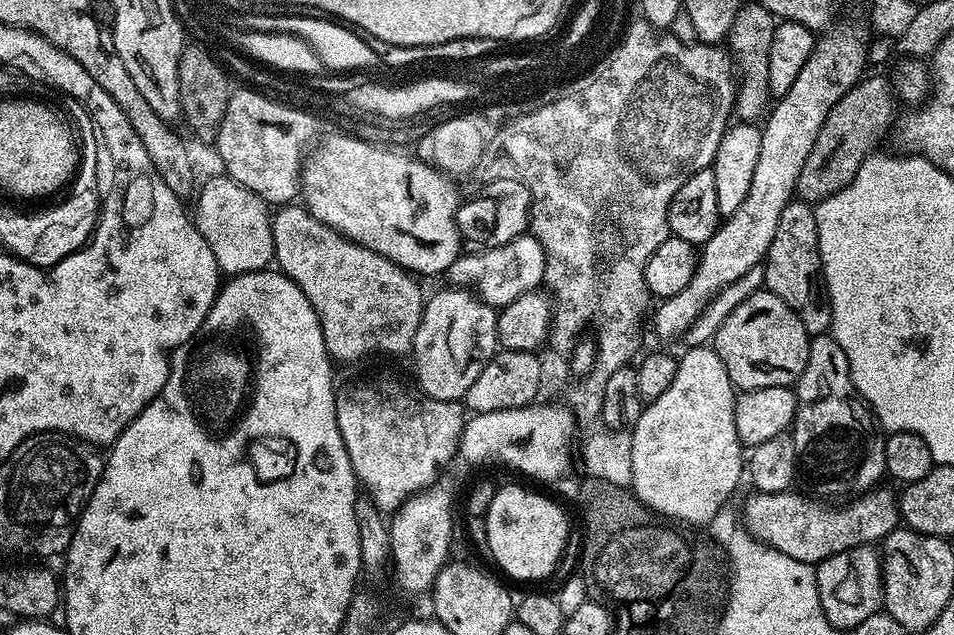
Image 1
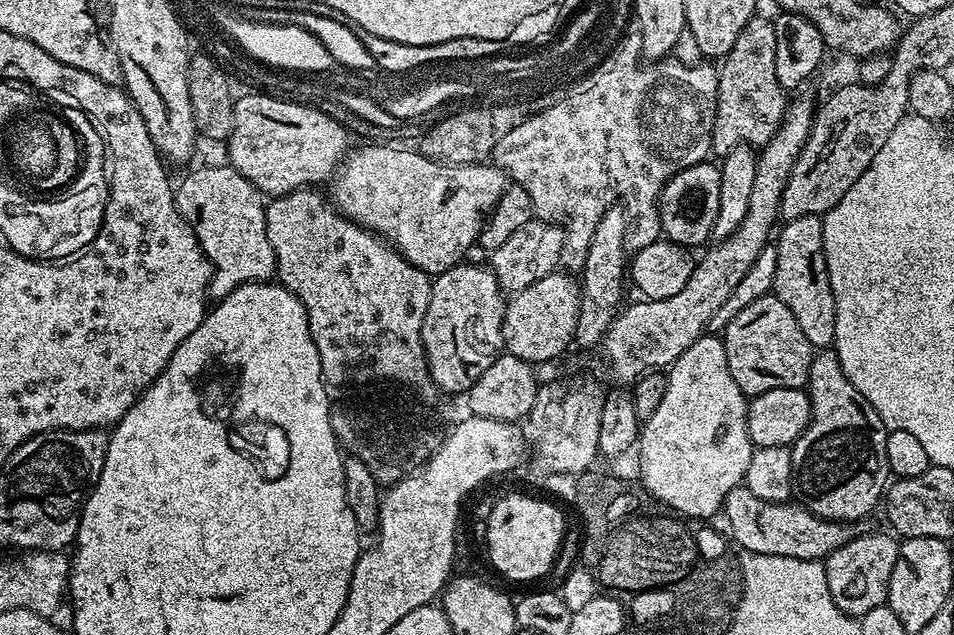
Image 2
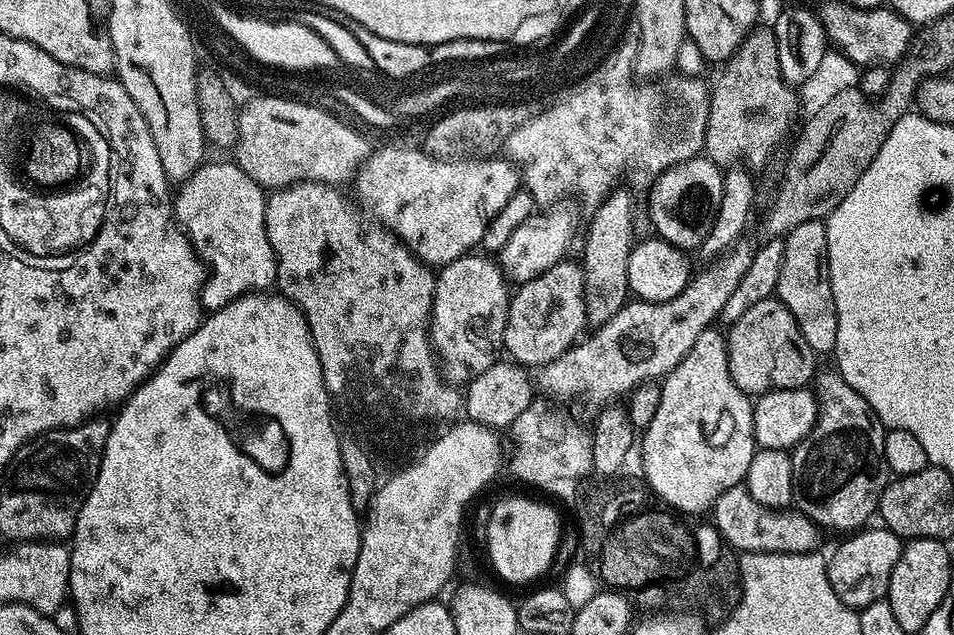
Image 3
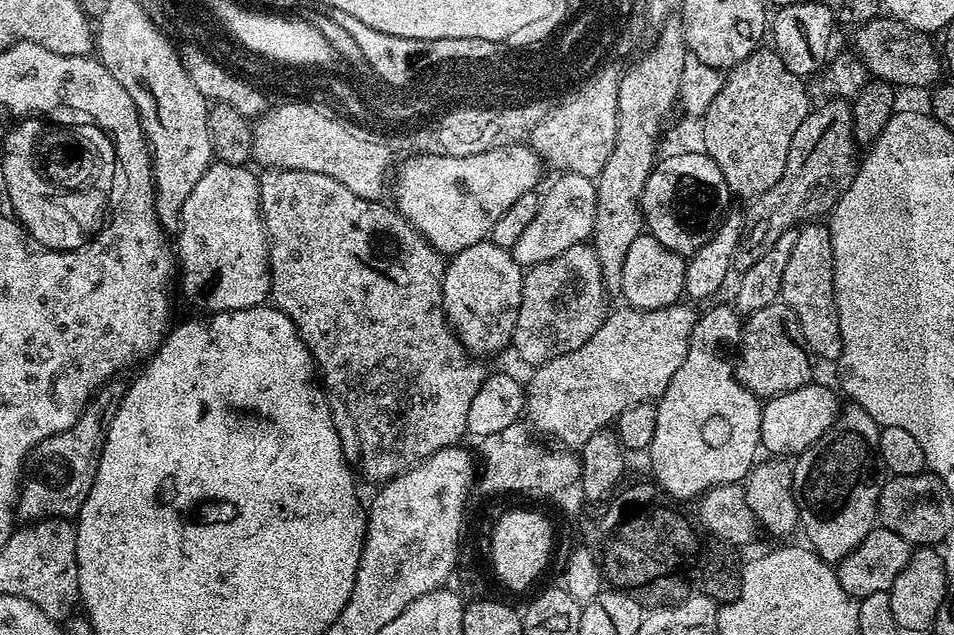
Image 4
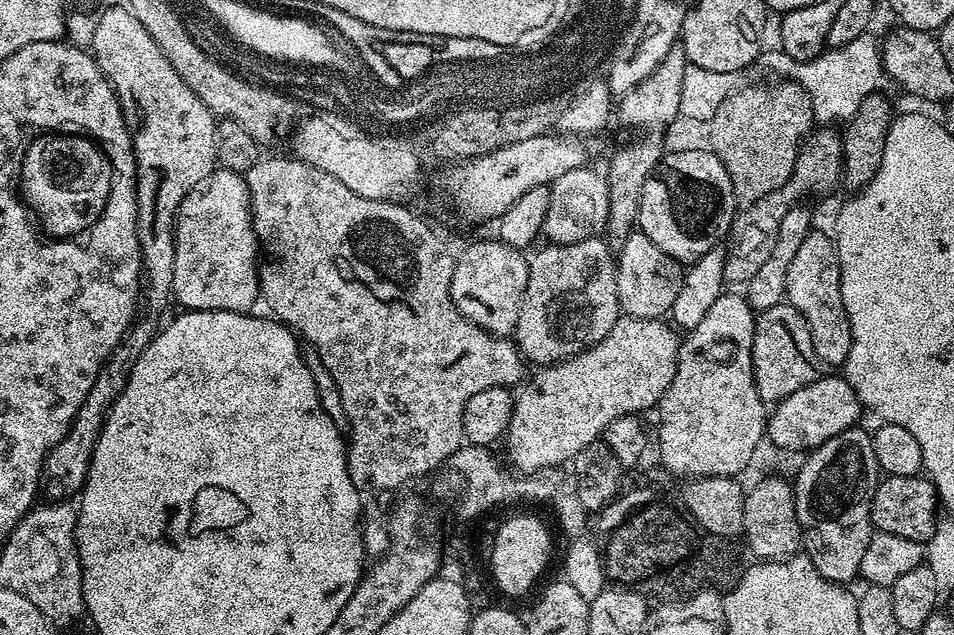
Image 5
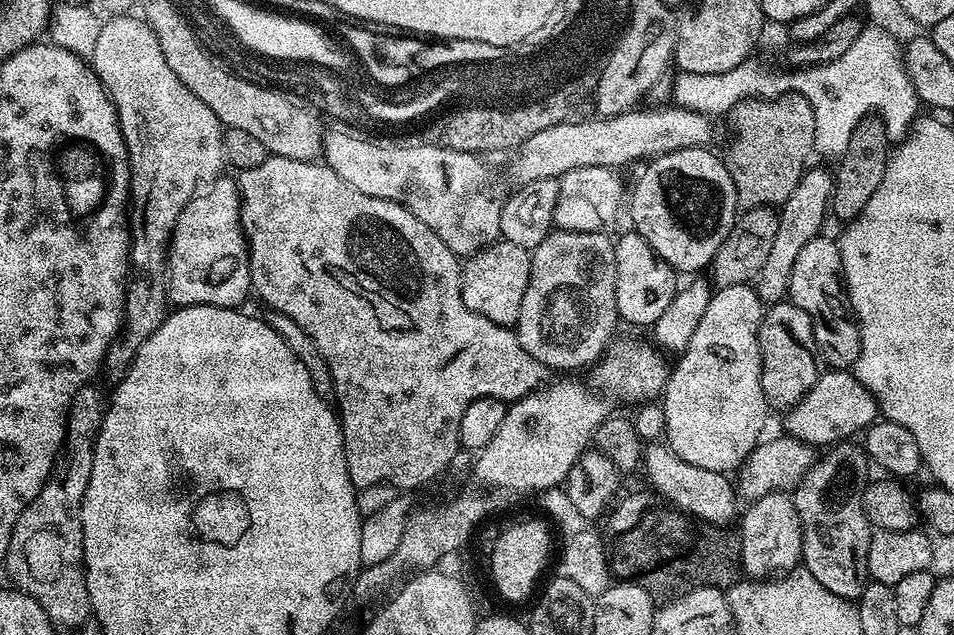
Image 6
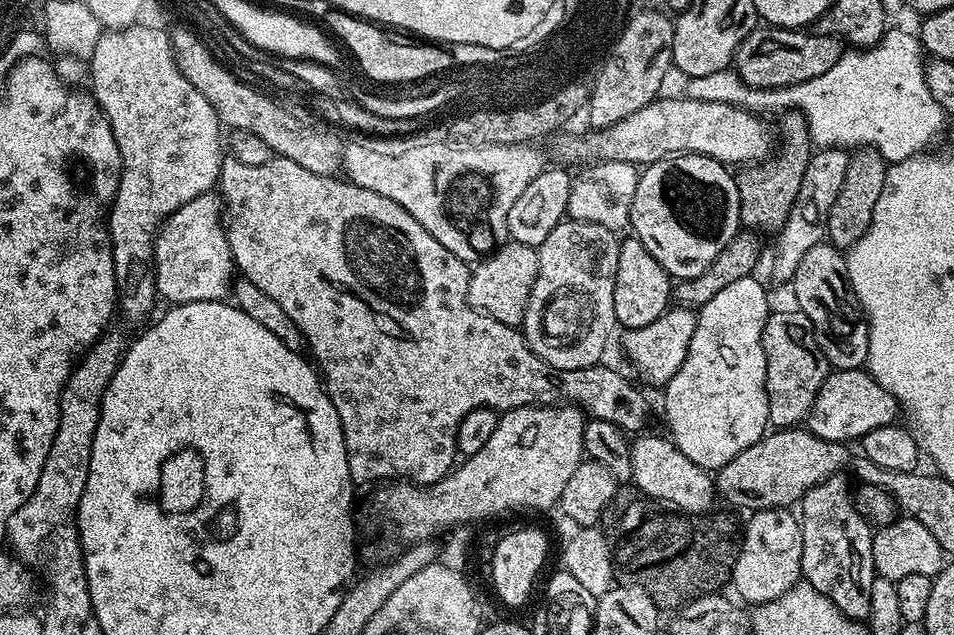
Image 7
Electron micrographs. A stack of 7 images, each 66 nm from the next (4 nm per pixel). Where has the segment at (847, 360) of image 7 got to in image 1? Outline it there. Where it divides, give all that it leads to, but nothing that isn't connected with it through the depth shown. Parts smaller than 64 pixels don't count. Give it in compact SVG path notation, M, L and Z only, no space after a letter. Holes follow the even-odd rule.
M796 198L786 206L786 210L782 210L782 219L778 221L778 230L774 230L774 242L770 242L763 265L764 288L782 298L782 302L798 314L809 337L825 335L832 326L832 304L828 301L820 266L818 222L813 205Z

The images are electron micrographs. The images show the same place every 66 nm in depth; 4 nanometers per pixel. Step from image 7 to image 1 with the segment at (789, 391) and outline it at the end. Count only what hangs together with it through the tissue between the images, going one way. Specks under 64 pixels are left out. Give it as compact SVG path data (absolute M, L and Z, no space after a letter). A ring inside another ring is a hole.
M761 290L750 294L750 298L746 298L746 302L735 308L726 322L722 322L714 347L718 358L722 358L722 366L726 366L726 374L730 374L733 388L749 392L770 386L792 388L802 370L806 370L809 339L798 314L794 314L782 298Z

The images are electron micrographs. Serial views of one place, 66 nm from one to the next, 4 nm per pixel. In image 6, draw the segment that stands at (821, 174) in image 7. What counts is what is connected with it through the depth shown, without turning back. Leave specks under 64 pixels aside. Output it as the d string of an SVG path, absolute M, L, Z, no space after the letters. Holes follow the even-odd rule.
M809 167L804 176L794 186L794 194L786 198L784 204L779 205L778 234L774 234L774 243L770 245L770 254L766 254L766 262L762 262L759 272L756 273L754 287L758 298L766 306L782 304L788 300L788 287L790 286L790 273L794 270L794 261L806 242L825 231L824 215L830 212L832 199L833 173L824 168Z

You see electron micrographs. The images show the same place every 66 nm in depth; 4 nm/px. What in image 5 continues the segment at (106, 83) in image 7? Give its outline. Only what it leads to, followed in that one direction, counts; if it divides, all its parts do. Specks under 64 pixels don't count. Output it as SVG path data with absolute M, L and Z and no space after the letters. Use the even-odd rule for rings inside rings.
M110 6L104 8L105 12L99 14L96 20L96 29L94 30L93 42L90 51L96 58L97 66L102 70L102 74L112 83L112 87L116 89L117 96L120 97L120 103L125 109L132 110L136 108L136 112L140 115L140 125L135 125L134 135L132 137L132 145L136 150L136 201L139 204L139 212L136 215L136 225L139 228L140 235L140 259L142 261L142 304L148 307L148 312L152 316L160 316L168 308L168 300L173 299L172 294L172 271L174 270L174 250L176 249L176 215L182 206L184 199L190 194L190 190L194 190L194 186L198 186L198 182L205 180L209 174L216 171L218 165L216 163L216 126L217 117L212 115L211 110L202 102L202 98L198 98L198 94L194 94L194 90L190 90L190 86L186 86L186 82L182 82L182 78L178 74L178 70L174 70L174 66L166 58L164 49L158 46L158 42L154 42L154 38L148 30L147 24L138 22L138 18L125 15L124 12L115 11ZM143 318L133 320L126 330L126 334L120 340L120 345L112 351L108 361L98 370L98 374L94 378L94 386L90 386L78 414L72 420L72 427L68 429L62 442L54 445L48 452L48 457L44 459L44 471L40 474L40 488L43 495L44 492L48 495L45 497L49 501L67 501L83 489L92 465L92 451L98 442L100 432L104 428L108 412L122 394L138 358L146 350L146 346L150 346L150 342L155 338L157 331L158 324L152 320L143 320Z

